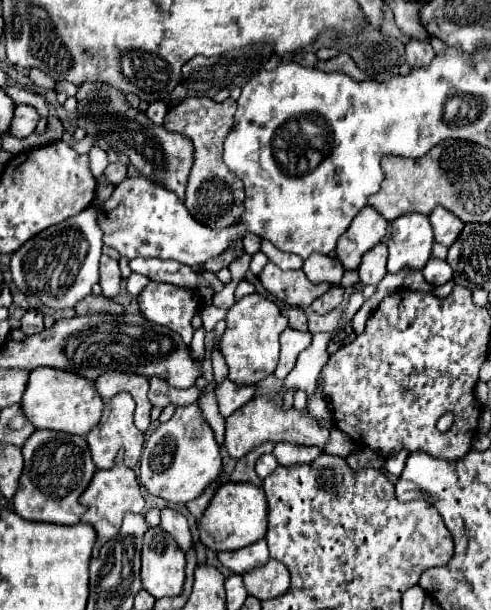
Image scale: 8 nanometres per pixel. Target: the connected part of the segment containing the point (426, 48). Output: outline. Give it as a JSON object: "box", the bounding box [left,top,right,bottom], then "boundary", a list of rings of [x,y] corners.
{"box":[407,39,435,69],"boundary":[[[411,39],[407,43],[407,63],[411,69],[419,69],[419,67],[427,67],[433,61],[435,53],[429,41],[417,41]]]}

